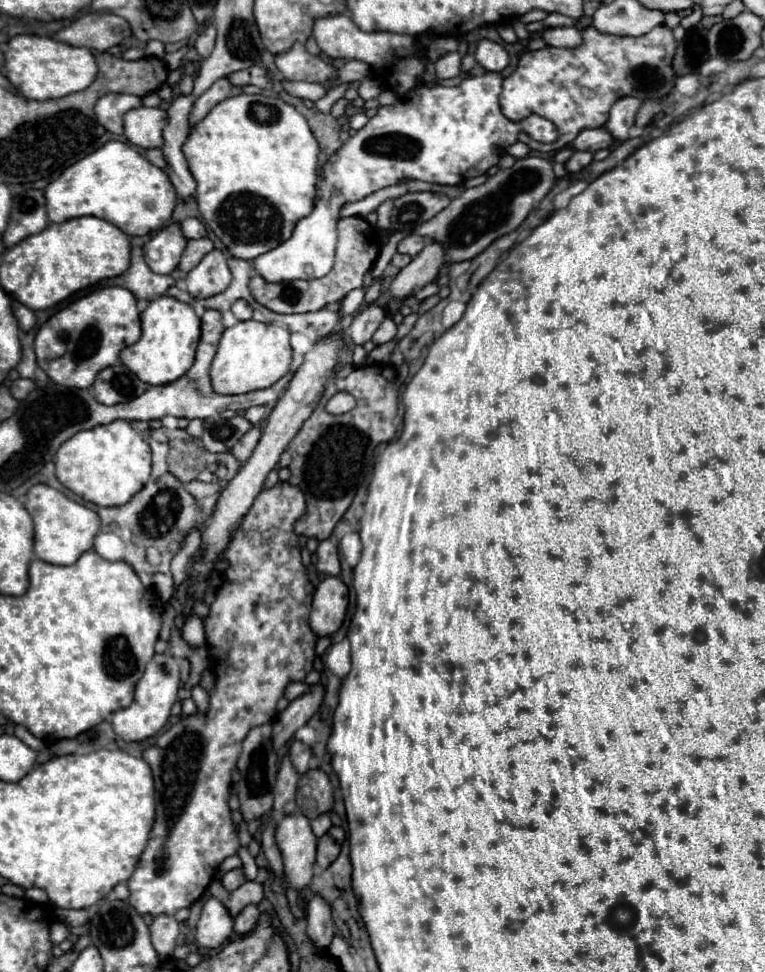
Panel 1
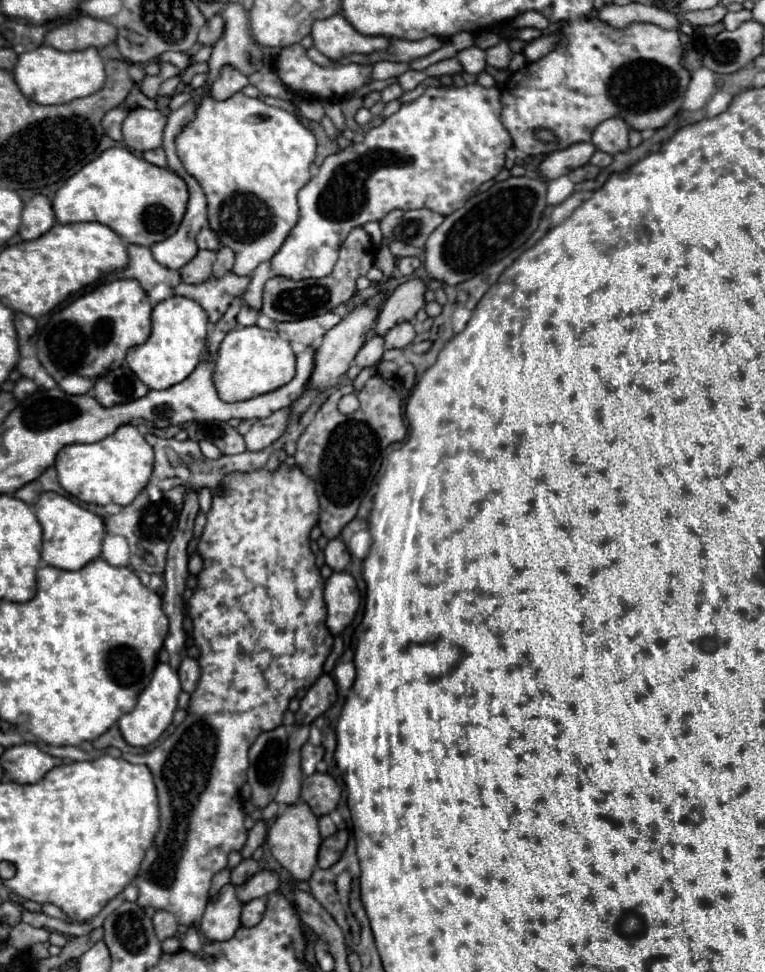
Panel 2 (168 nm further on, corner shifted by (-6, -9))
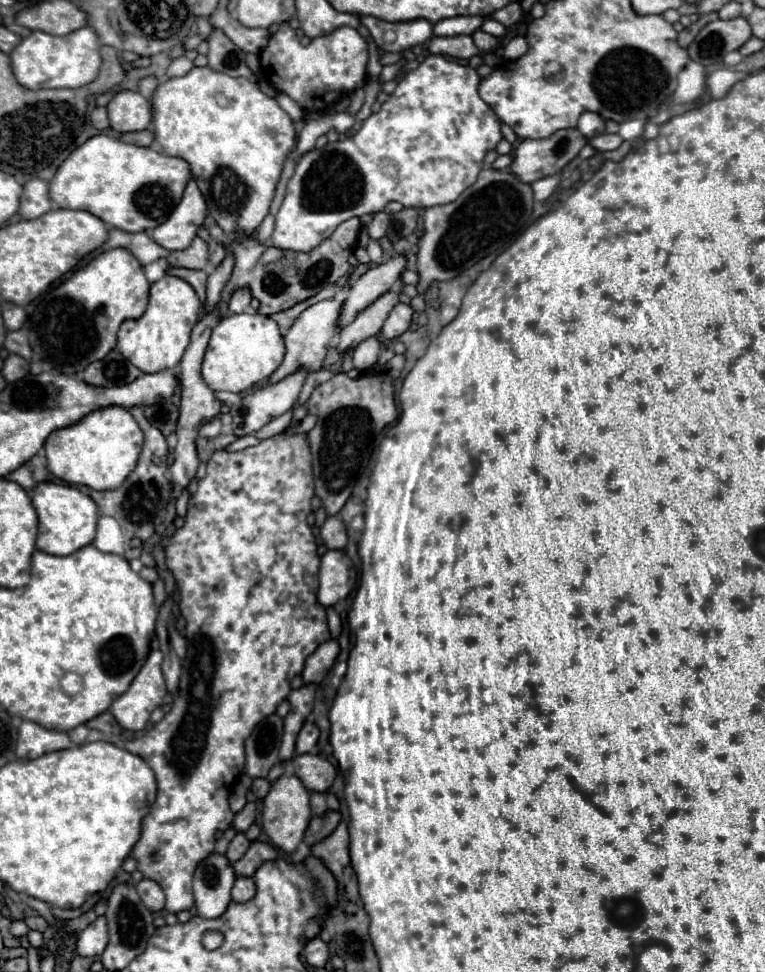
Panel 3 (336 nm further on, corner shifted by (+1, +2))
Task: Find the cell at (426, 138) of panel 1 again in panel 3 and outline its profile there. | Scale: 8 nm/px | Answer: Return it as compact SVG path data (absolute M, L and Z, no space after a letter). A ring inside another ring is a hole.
M428 55L420 65L418 69L406 73L402 77L402 81L398 83L398 87L394 89L394 93L382 103L382 109L378 113L372 113L360 127L360 131L354 135L354 137L348 137L344 141L336 141L336 143L326 143L322 149L312 149L308 153L302 155L302 159L298 161L296 165L296 171L292 175L292 179L288 181L288 187L286 187L286 197L282 201L282 207L276 215L276 227L274 227L274 235L272 235L272 245L276 245L278 249L292 249L292 251L308 251L308 249L314 249L316 245L320 245L322 237L328 237L340 223L344 223L346 219L350 217L360 217L364 213L378 213L380 209L386 207L386 203L390 201L398 201L402 203L404 207L414 207L414 209L426 209L426 207L434 207L434 205L444 205L444 203L452 203L456 201L456 197L468 189L478 173L482 171L484 167L484 155L486 151L490 149L496 149L498 141L502 139L502 133L500 133L500 119L496 117L496 113L492 113L492 109L480 99L478 95L478 85L480 85L480 77L476 73L476 69L472 69L470 65L460 65L456 61L448 61L446 57L442 55Z

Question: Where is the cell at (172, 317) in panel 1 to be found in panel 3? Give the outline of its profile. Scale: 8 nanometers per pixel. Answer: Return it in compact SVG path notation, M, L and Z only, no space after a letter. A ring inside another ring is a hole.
M164 275L162 279L152 283L150 303L144 315L138 319L128 319L120 325L116 349L144 373L174 369L180 363L184 349L188 347L192 327L198 323L200 315L202 315L202 303L198 301L192 285L188 285L180 277Z

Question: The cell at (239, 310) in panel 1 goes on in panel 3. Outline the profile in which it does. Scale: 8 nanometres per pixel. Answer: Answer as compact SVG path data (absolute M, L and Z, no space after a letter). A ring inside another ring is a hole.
M236 289L232 293L232 299L228 301L228 309L232 313L242 313L248 305L250 305L250 299L252 299L252 293L250 289Z

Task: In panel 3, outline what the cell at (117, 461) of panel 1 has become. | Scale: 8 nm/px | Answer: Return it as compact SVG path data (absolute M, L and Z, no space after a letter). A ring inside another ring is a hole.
M110 405L84 415L80 421L56 429L44 443L48 471L72 485L86 485L96 491L118 489L128 473L136 467L142 449L142 431L128 409Z

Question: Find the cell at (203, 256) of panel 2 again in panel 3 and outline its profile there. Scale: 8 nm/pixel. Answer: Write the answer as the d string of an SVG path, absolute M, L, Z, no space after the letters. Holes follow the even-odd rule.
M196 237L188 249L172 251L168 255L168 263L172 267L186 267L186 269L204 269L208 265L208 245L204 239Z

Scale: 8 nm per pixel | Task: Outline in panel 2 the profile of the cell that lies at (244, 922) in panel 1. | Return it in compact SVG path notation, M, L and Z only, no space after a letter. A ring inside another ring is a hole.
M251 900L251 904L243 906L243 914L241 914L241 926L245 928L253 928L261 922L263 912L267 908L267 900Z

